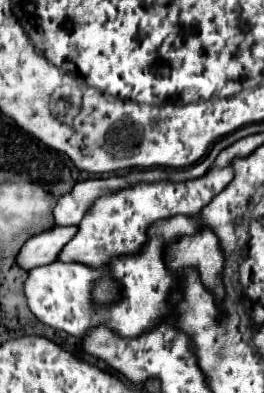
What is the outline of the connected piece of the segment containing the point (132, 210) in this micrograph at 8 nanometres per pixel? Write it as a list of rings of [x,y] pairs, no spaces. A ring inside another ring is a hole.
[[[212,167],[206,175],[190,181],[154,181],[154,183],[136,183],[128,189],[120,189],[112,195],[106,195],[92,203],[82,221],[78,223],[78,233],[66,247],[60,251],[58,261],[62,263],[82,263],[92,269],[104,269],[112,259],[122,255],[136,255],[148,243],[148,229],[162,219],[174,215],[198,217],[202,207],[210,203],[234,177],[234,167]]]

